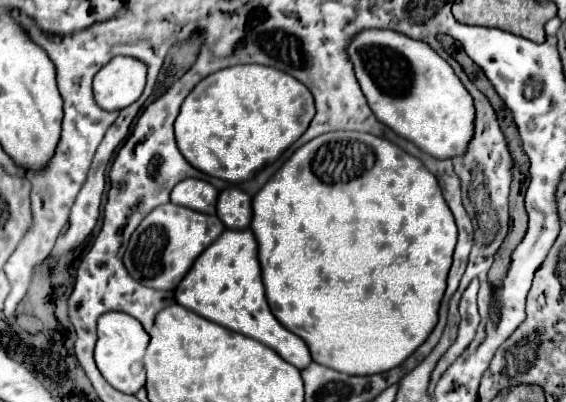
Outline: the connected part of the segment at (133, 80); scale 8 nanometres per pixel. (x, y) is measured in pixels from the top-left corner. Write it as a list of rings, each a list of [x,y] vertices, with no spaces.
[[[116,56],[94,76],[94,100],[102,110],[122,110],[140,98],[144,84],[144,64],[130,56]]]

